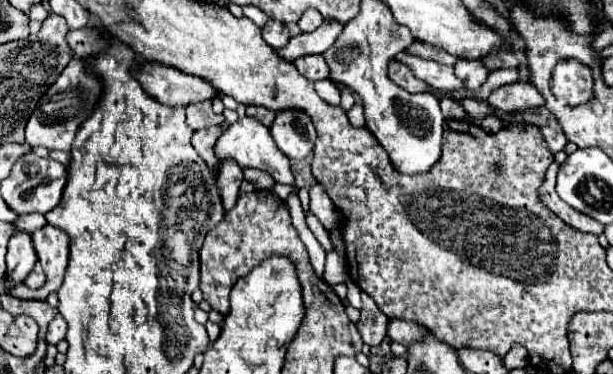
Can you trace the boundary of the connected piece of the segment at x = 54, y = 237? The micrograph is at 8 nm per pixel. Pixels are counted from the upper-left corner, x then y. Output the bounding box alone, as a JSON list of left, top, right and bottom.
[31,224,69,300]

